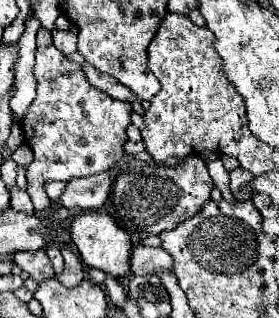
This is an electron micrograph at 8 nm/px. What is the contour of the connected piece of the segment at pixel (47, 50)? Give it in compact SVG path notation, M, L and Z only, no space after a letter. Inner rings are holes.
M44 28L38 30L36 36L36 66L34 66L34 76L38 82L38 96L34 98L24 122L22 122L22 130L26 136L28 146L34 152L34 160L28 166L26 178L28 178L28 192L34 204L36 212L42 212L46 208L50 208L50 198L48 196L40 196L42 194L42 186L50 180L62 180L62 182L70 182L74 178L82 178L82 176L92 176L98 172L104 172L108 168L112 168L114 164L118 164L124 158L124 144L128 140L126 136L126 128L130 126L130 116L132 116L132 104L124 102L124 100L114 100L110 98L106 92L94 88L86 74L82 72L82 68L74 62L70 62L68 58L64 58L56 46L52 44L52 34Z

